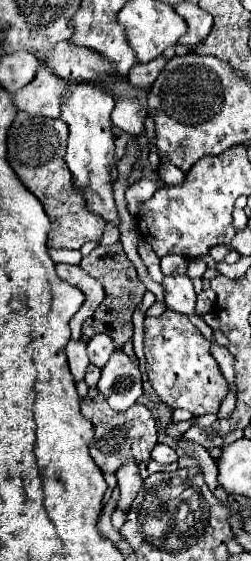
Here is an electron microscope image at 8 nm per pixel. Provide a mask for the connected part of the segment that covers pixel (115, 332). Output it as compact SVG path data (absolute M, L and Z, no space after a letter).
M116 242L116 244L112 244L112 246L98 246L98 248L94 248L88 256L82 258L80 268L82 268L86 274L96 276L96 278L102 282L104 290L106 290L106 298L104 298L104 302L98 306L98 308L104 308L104 310L98 310L96 316L94 316L94 320L92 320L92 324L94 324L94 328L92 328L94 334L100 334L100 332L108 334L108 336L114 340L116 348L122 350L124 344L132 340L132 312L134 312L134 308L142 302L142 296L144 296L144 292L146 292L144 284L142 284L142 282L138 280L138 276L136 276L134 264L132 264L132 262L128 260L128 256L124 254L122 244Z

